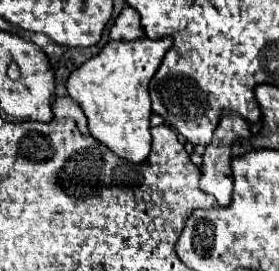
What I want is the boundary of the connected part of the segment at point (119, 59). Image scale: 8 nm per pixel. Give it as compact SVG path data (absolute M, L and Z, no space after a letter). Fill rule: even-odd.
M148 37L138 41L108 41L106 47L76 69L66 83L70 97L82 107L88 117L88 129L94 139L104 143L114 155L132 163L146 161L152 145L150 117L152 105L148 83L158 71L162 57L172 45L172 37L152 41Z

